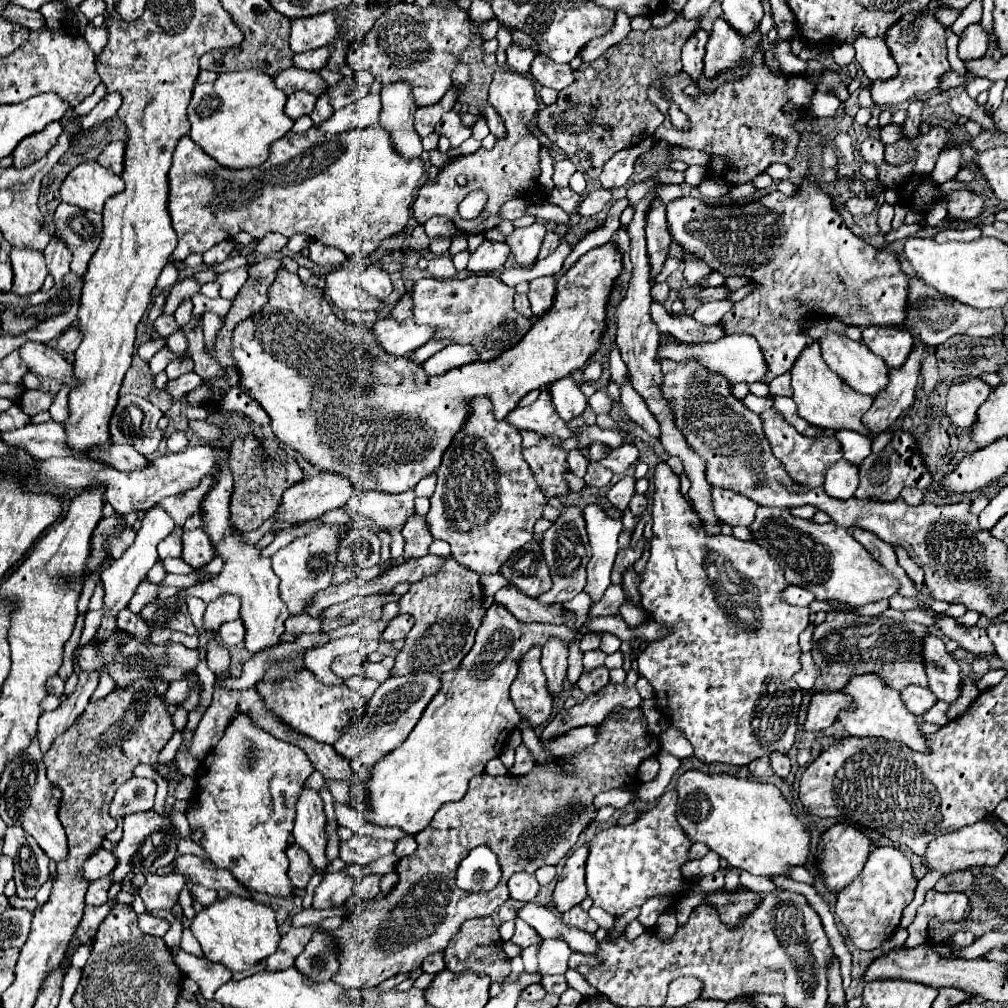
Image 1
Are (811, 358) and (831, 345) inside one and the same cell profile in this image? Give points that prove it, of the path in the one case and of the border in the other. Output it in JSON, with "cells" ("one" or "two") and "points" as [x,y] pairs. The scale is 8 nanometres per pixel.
{"cells":"two","points":[[818,340],[823,360],[825,360],[827,366],[834,370],[835,374],[838,374],[855,392],[872,396],[874,399]]}

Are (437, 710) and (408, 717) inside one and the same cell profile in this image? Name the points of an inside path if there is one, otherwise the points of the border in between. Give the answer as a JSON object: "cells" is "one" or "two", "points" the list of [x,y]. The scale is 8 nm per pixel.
{"cells":"two","points":[[377,762],[384,758],[385,754],[389,754],[389,752],[401,746],[409,737],[409,734],[424,714],[425,708],[441,689],[440,676]]}

